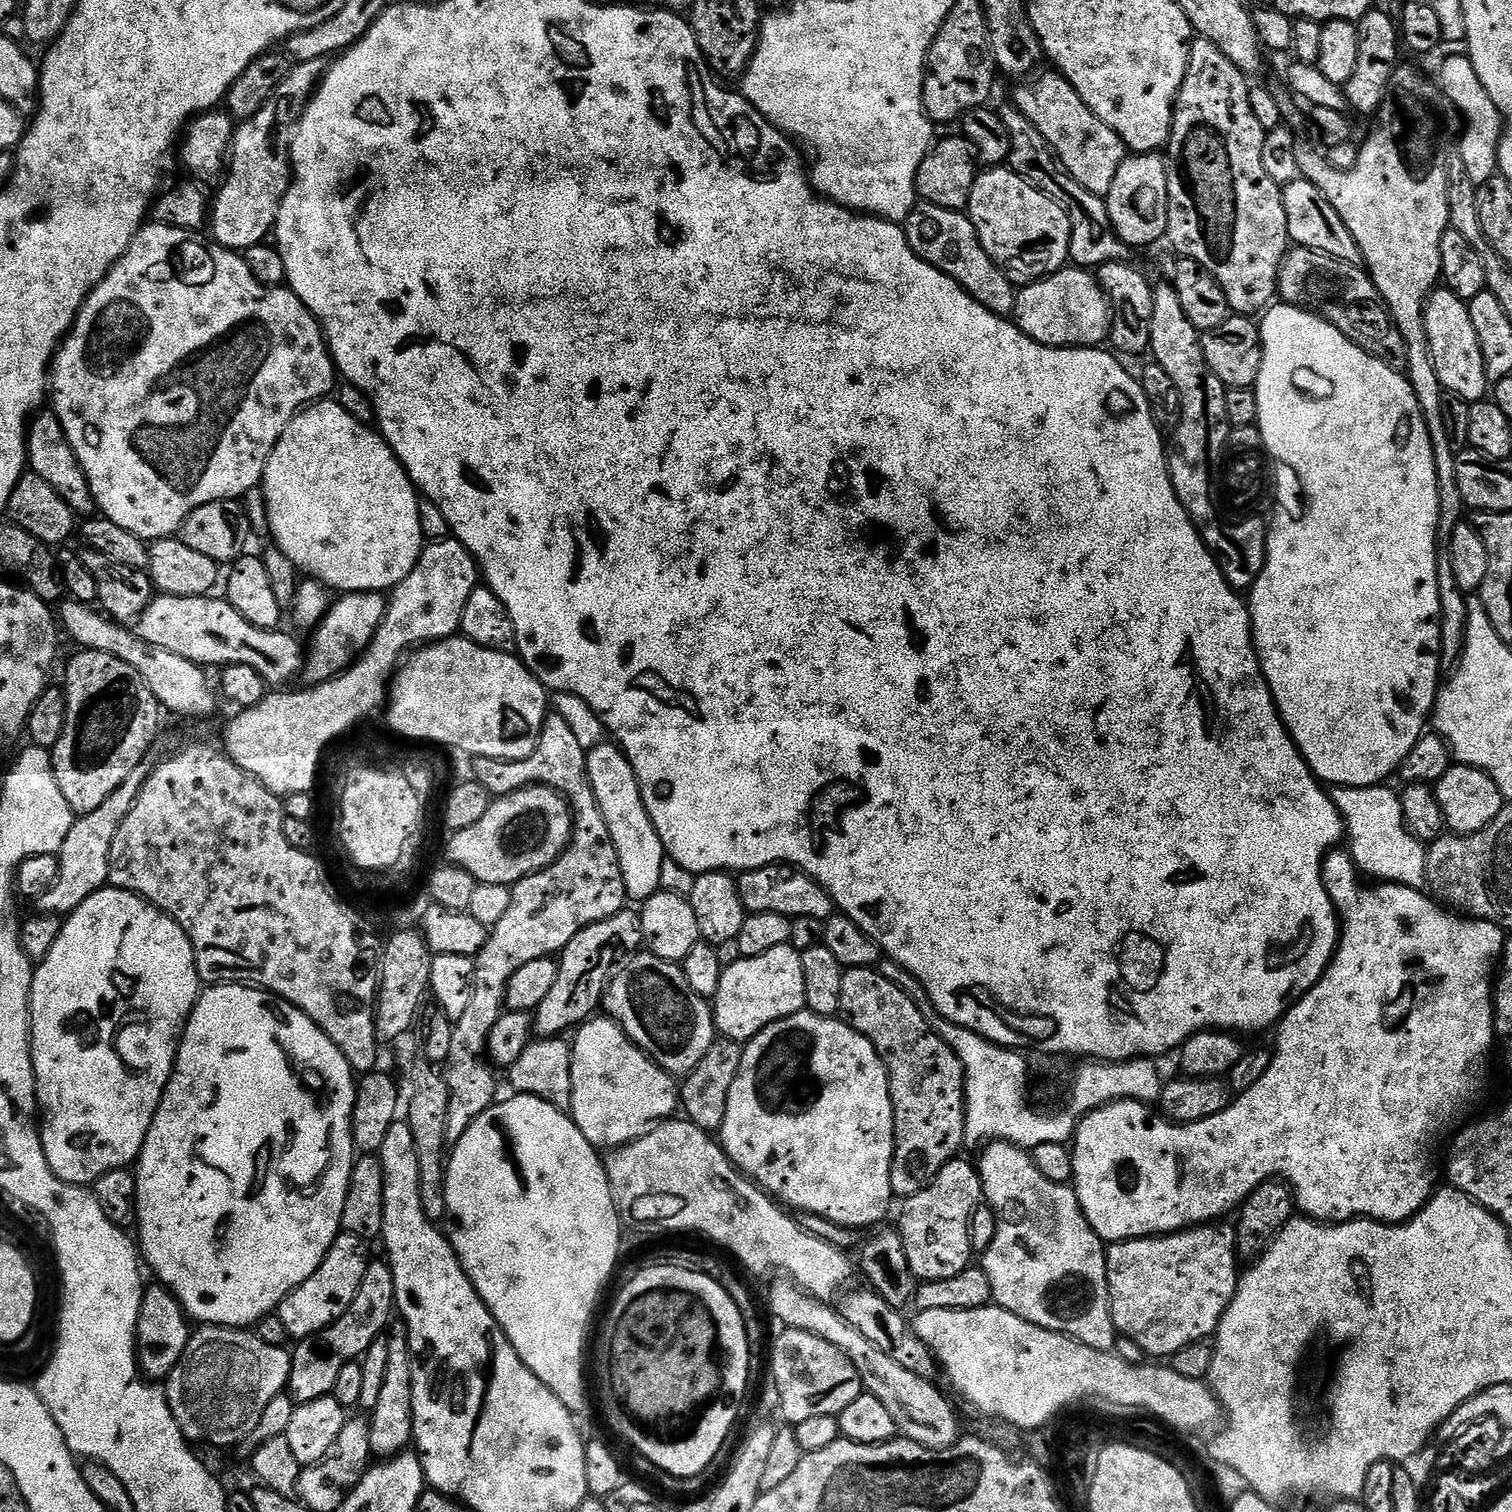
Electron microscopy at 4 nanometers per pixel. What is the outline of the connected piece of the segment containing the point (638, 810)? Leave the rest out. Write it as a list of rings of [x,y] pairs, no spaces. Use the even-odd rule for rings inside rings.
[[[603,742],[587,751],[588,777],[594,786],[602,818],[610,826],[610,838],[614,838],[614,850],[618,850],[618,862],[622,866],[622,878],[629,901],[643,902],[661,891],[662,862],[666,858],[664,843],[640,800],[638,778],[624,756],[623,748],[612,742]]]

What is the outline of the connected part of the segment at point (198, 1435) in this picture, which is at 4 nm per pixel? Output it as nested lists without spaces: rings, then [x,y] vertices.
[[[204,1326],[193,1331],[188,1339],[186,1354],[182,1354],[178,1366],[174,1366],[166,1381],[168,1405],[186,1439],[190,1442],[204,1441],[228,1450],[231,1444],[239,1445],[256,1429],[264,1417],[266,1406],[270,1406],[270,1402],[274,1402],[274,1398],[287,1389],[291,1365],[288,1348],[266,1346],[255,1331]]]

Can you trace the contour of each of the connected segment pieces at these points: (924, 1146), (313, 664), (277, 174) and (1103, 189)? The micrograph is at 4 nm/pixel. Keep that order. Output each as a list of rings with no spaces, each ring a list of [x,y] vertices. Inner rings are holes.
[[[850,968],[842,978],[839,1015],[874,1046],[888,1071],[894,1106],[896,1145],[890,1186],[896,1198],[918,1194],[946,1166],[961,1155],[964,1143],[964,1067],[946,1042],[930,1030],[918,1006],[876,968]]]
[[[354,592],[339,597],[340,601],[329,607],[327,614],[311,633],[312,641],[306,644],[302,669],[305,685],[325,684],[352,667],[354,661],[367,650],[378,626],[384,620],[386,600],[379,592]]]
[[[328,60],[293,63],[288,76],[262,108],[235,129],[224,185],[217,190],[216,196],[214,192],[210,204],[211,239],[221,248],[243,250],[265,243],[275,229],[280,203],[293,179],[290,167],[292,138],[329,67]]]
[[[1055,70],[1039,76],[1017,87],[1021,88],[1016,92],[1014,106],[1036,127],[1038,134],[1046,138],[1048,147],[1064,171],[1069,172],[1083,188],[1090,190],[1090,194],[1107,197],[1114,182],[1114,174],[1118,174],[1118,166],[1122,166],[1126,158],[1122,138],[1118,138],[1118,134],[1114,134],[1106,122],[1099,120],[1090,106],[1086,106],[1086,102],[1082,102],[1078,90],[1070,86],[1066,77]],[[1032,82],[1033,84],[1028,84]]]

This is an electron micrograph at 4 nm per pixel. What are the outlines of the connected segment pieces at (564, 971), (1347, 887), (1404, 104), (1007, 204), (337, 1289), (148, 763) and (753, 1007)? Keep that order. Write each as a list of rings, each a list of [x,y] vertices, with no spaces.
[[[631,910],[614,914],[574,934],[563,952],[559,953],[560,969],[554,987],[550,989],[550,994],[546,994],[542,1006],[535,1010],[535,1035],[540,1038],[560,1038],[585,1023],[595,1013],[592,1011],[601,1007],[608,981],[612,979],[618,965],[629,954],[639,953],[643,944],[642,922],[639,915]]]
[[[1347,850],[1327,852],[1320,867],[1320,877],[1342,921],[1336,952],[1332,955],[1324,977],[1293,1004],[1275,1029],[1276,1048],[1262,1079],[1250,1086],[1250,1090],[1239,1093],[1228,1107],[1214,1114],[1214,1118],[1193,1124],[1174,1124],[1157,1118],[1149,1105],[1133,1100],[1115,1100],[1112,1104],[1103,1104],[1089,1116],[1081,1118],[1070,1144],[1074,1162],[1072,1180],[1084,1217],[1101,1240],[1119,1242],[1141,1240],[1144,1236],[1166,1236],[1169,1232],[1183,1232],[1186,1228],[1219,1221],[1227,1217],[1224,1216],[1227,1212],[1235,1213],[1255,1188],[1269,1183],[1273,1178],[1279,1178],[1289,1185],[1296,1197],[1297,1209],[1307,1219],[1317,1222],[1347,1222],[1363,1218],[1378,1220],[1381,1224],[1402,1224],[1422,1211],[1432,1199],[1433,1192],[1437,1191],[1436,1164],[1432,1161],[1436,1139],[1443,1134],[1447,1124],[1455,1120],[1467,1121],[1473,1115],[1471,1112],[1483,1098],[1484,1087],[1488,1084],[1488,1059],[1497,1043],[1494,977],[1504,955],[1505,929],[1488,920],[1450,914],[1447,907],[1441,906],[1431,895],[1418,888],[1387,882],[1372,886],[1376,888],[1363,888],[1360,885],[1361,873],[1352,863],[1352,854]]]
[[[1397,67],[1396,73],[1388,87],[1388,97],[1375,117],[1376,125],[1368,136],[1368,141],[1360,144],[1358,162],[1348,172],[1335,170],[1323,155],[1320,156],[1312,148],[1297,147],[1296,157],[1300,167],[1300,176],[1314,182],[1322,194],[1338,210],[1342,222],[1346,222],[1346,230],[1358,242],[1358,250],[1364,256],[1363,267],[1372,277],[1378,294],[1384,300],[1384,305],[1390,310],[1398,330],[1402,330],[1402,338],[1406,338],[1406,358],[1408,371],[1406,373],[1410,386],[1418,398],[1418,406],[1424,415],[1428,433],[1432,439],[1434,462],[1438,474],[1438,498],[1440,499],[1440,521],[1436,531],[1437,541],[1451,541],[1454,530],[1466,516],[1466,505],[1458,490],[1456,477],[1456,452],[1452,448],[1452,440],[1448,437],[1448,424],[1444,421],[1444,387],[1438,382],[1438,370],[1434,370],[1434,362],[1430,354],[1430,342],[1426,338],[1424,325],[1424,308],[1434,289],[1441,283],[1440,267],[1442,254],[1440,243],[1445,232],[1449,231],[1448,223],[1448,157],[1450,149],[1444,145],[1444,120],[1440,117],[1442,93],[1435,83],[1432,84],[1416,68]]]
[[[1007,166],[990,168],[977,175],[966,215],[971,218],[974,230],[978,230],[986,254],[1009,277],[1021,276],[1024,282],[1041,280],[1069,263],[1072,227],[1062,206]]]
[[[341,1231],[326,1254],[322,1266],[318,1266],[318,1270],[314,1270],[314,1274],[310,1274],[310,1278],[306,1278],[302,1286],[295,1288],[280,1303],[278,1314],[286,1330],[290,1330],[293,1341],[299,1342],[307,1336],[326,1330],[326,1326],[338,1322],[338,1318],[342,1318],[342,1314],[350,1310],[350,1302],[354,1302],[354,1294],[358,1294],[358,1286],[362,1286],[362,1278],[370,1263],[368,1248],[369,1245],[362,1238]]]
[[[146,758],[134,766],[134,771],[98,806],[98,810],[90,810],[90,814],[85,816],[76,816],[70,826],[70,834],[66,838],[64,847],[59,853],[60,857],[60,874],[54,886],[46,890],[46,894],[38,897],[40,904],[39,911],[44,914],[51,914],[61,918],[67,917],[69,912],[78,910],[90,894],[94,894],[100,888],[108,884],[108,871],[110,870],[110,846],[114,846],[114,834],[122,830],[122,822],[126,822],[126,814],[134,806],[142,786],[148,781],[148,776],[154,767],[153,761]]]
[[[791,944],[774,946],[774,950],[766,950],[766,954],[743,957],[722,974],[722,982],[714,998],[716,1031],[725,1040],[750,1041],[766,1026],[805,1011],[805,998],[802,958]]]

